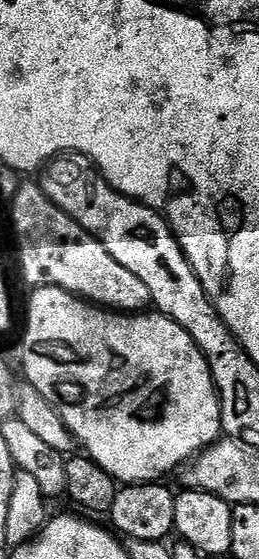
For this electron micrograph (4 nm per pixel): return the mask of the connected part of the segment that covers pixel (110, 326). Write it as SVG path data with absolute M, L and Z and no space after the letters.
M51 285L35 288L31 293L34 294L31 295L30 306L26 309L26 334L22 337L22 369L26 372L25 380L32 387L36 387L36 391L40 391L40 395L44 395L48 403L52 403L60 419L64 419L75 442L80 443L81 448L82 445L86 448L83 449L85 456L94 460L108 475L112 475L115 481L122 485L161 482L174 468L177 470L193 461L202 450L207 449L209 445L214 444L223 436L222 408L218 398L218 389L214 386L212 379L212 371L200 347L196 347L192 335L188 335L188 331L184 331L180 323L168 319L157 311L139 311L131 315L104 309L76 296L75 293L69 293Z

